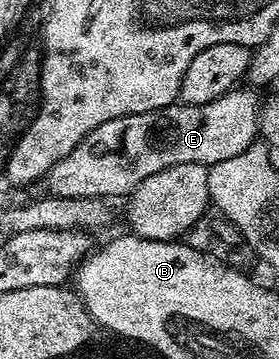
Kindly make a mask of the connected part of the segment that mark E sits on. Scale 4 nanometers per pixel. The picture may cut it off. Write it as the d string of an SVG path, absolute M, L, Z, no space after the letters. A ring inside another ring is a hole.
M253 88L228 90L211 104L174 104L151 112L139 112L99 124L63 160L50 168L43 179L48 193L55 197L93 197L112 200L132 194L147 176L163 172L175 164L214 166L219 160L239 156L258 141L257 121L262 99Z

